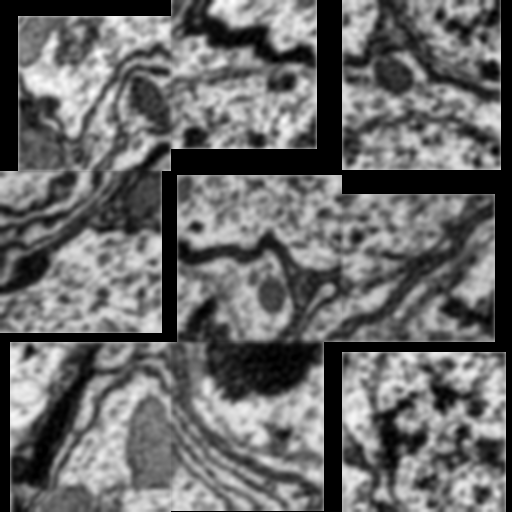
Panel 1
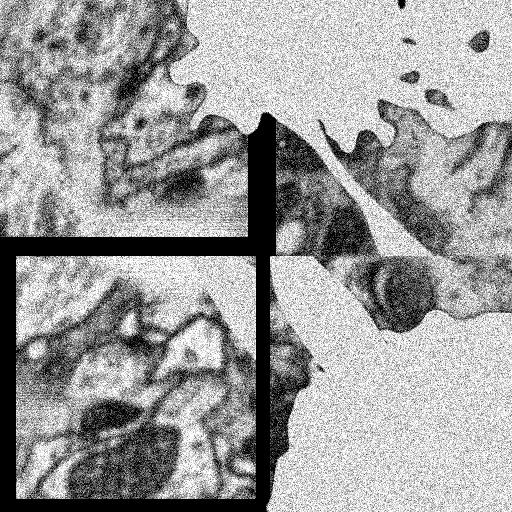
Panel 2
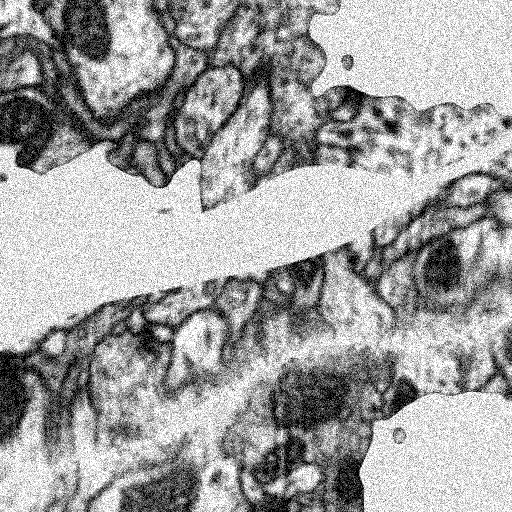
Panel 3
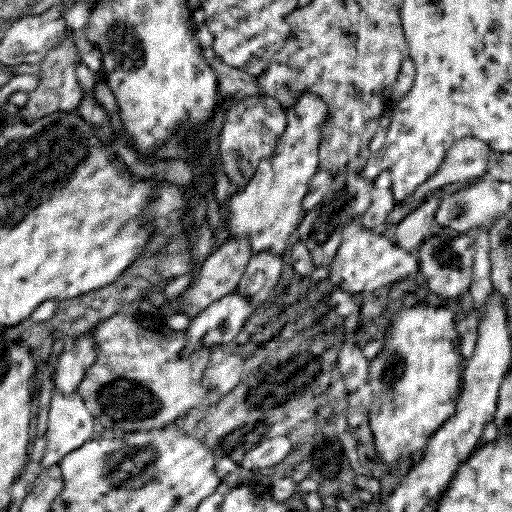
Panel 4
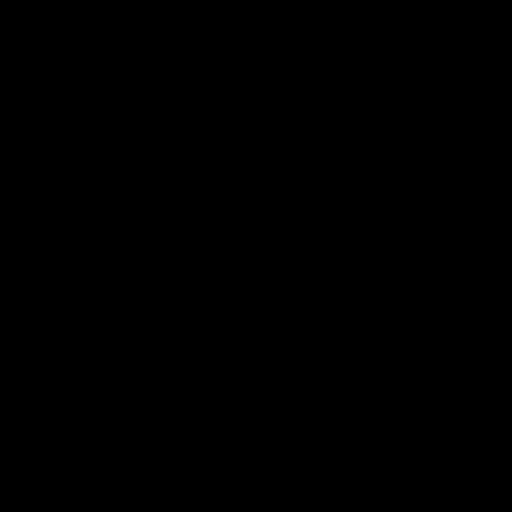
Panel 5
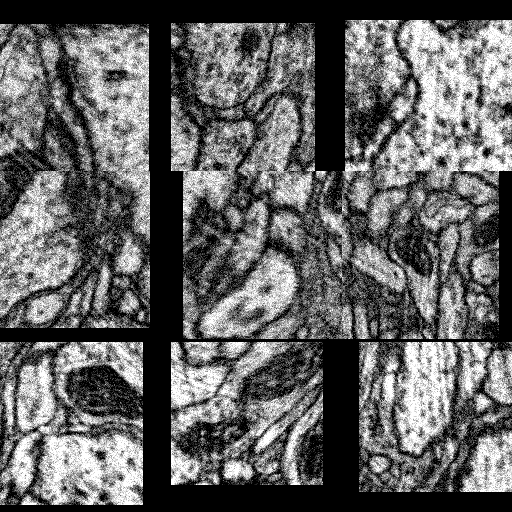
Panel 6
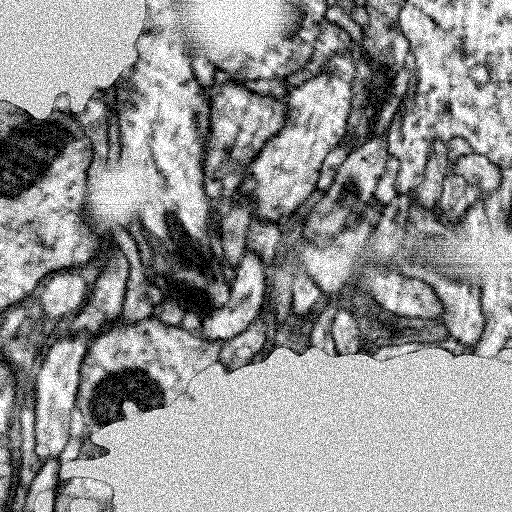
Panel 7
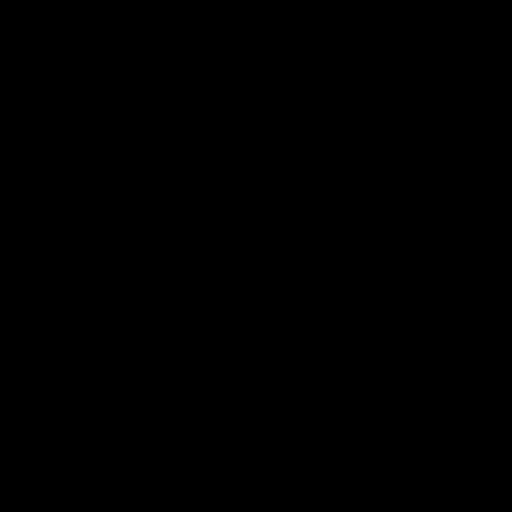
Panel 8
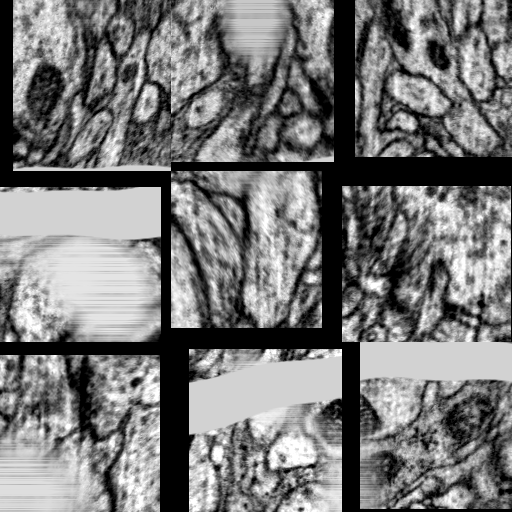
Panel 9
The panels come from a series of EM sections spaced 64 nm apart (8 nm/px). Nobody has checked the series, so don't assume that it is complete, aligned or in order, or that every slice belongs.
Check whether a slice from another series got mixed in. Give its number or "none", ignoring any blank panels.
1

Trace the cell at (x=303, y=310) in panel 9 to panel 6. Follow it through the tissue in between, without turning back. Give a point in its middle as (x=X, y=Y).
(x=295, y=170)

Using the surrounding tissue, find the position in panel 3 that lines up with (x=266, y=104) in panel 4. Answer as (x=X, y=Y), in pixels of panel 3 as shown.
(x=221, y=71)

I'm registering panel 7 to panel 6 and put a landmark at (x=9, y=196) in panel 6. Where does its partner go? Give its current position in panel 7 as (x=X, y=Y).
(x=41, y=167)

